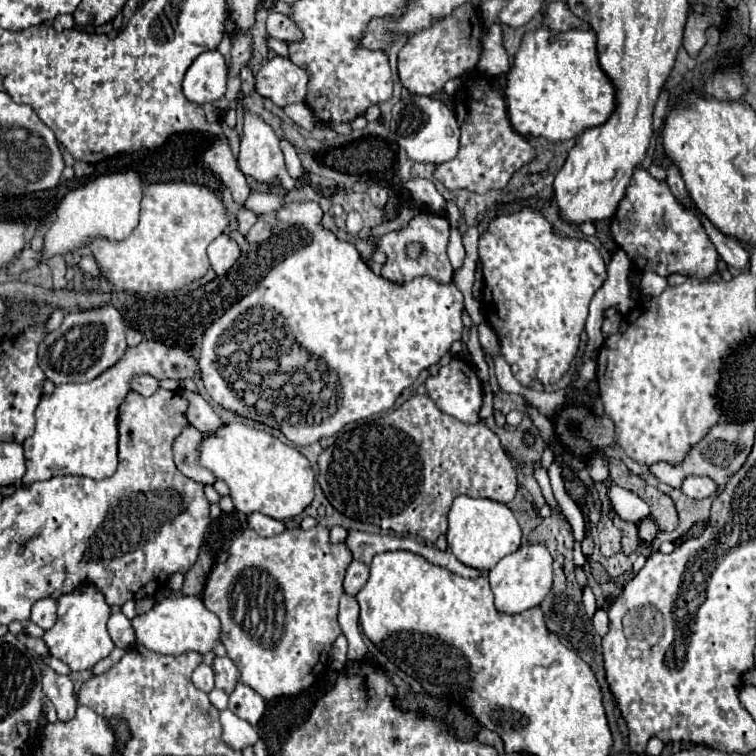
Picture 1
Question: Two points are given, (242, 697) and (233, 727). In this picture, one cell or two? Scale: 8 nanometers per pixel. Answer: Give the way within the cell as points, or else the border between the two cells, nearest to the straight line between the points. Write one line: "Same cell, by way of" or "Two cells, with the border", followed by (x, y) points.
Two cells, with the border (228, 708), (231, 709), (236, 715), (238, 715), (240, 719), (244, 719), (244, 721), (247, 721), (248, 723), (250, 723), (250, 725), (256, 727)

